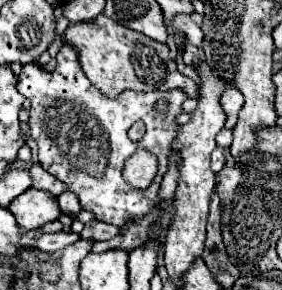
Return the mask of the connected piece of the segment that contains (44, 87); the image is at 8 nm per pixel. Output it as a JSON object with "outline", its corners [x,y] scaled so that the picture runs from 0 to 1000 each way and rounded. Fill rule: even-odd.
{"outline":[[[220,145],[220,166],[199,186],[199,228],[184,248],[163,248],[149,228],[135,221],[85,221],[78,248],[64,262],[64,290],[57,290],[64,317],[78,331],[92,331],[106,345],[106,407],[99,407],[99,462],[78,455],[85,469],[113,469],[121,490],[135,497],[135,559],[142,572],[184,600],[191,614],[206,614],[213,628],[227,628],[241,641],[248,662],[262,662],[291,703],[298,724],[326,724],[340,738],[340,759],[404,772],[418,786],[433,786],[447,772],[447,752],[504,752],[511,738],[525,738],[560,683],[560,648],[567,628],[582,614],[582,600],[596,593],[596,545],[603,545],[603,490],[617,483],[624,455],[631,455],[631,428],[617,428],[617,407],[645,386],[638,366],[652,345],[667,345],[660,317],[617,303],[603,317],[468,317],[447,310],[440,324],[426,324],[418,338],[383,338],[369,331],[291,248],[284,214],[277,214],[277,186],[262,166],[248,166],[248,152]],[[582,345],[589,352],[589,379],[582,386],[553,386],[553,352]],[[504,414],[518,428],[518,462],[511,476],[482,497],[454,476],[454,448],[475,421]],[[489,510],[518,510],[539,531],[560,538],[567,559],[567,586],[560,607],[546,614],[546,628],[518,648],[518,655],[475,655],[461,648],[440,614],[433,614],[433,579],[454,538],[468,538]]]}

